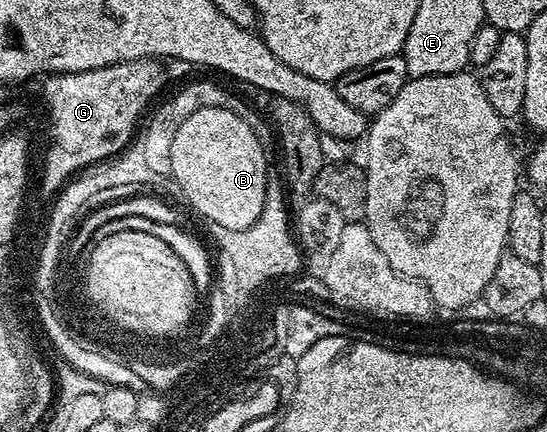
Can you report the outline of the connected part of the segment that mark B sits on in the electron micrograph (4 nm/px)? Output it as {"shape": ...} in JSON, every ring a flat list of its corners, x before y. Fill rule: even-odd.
{"shape":[[198,108,194,116,182,120,182,128,174,135,174,148,170,148,172,178,180,185,184,198,209,223,228,229,248,229,262,215,264,201,270,189,268,183,268,157,258,136,250,132,250,124,226,108]]}

